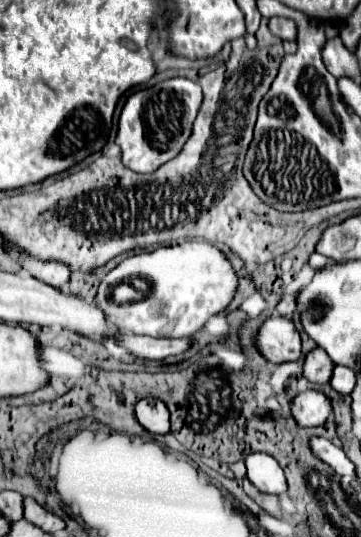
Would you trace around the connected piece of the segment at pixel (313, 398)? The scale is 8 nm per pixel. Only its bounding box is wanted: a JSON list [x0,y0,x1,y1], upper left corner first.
[289,389,331,427]

